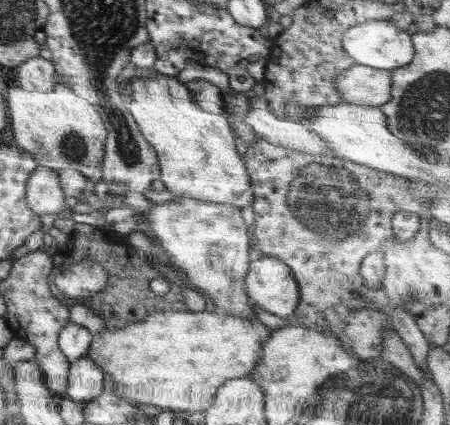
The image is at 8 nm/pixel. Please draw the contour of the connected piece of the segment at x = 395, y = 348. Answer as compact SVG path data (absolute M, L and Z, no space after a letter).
M385 329L383 339L381 339L381 357L391 365L400 369L415 381L417 386L423 385L424 371L414 362L409 348L402 343L398 334L392 329Z

